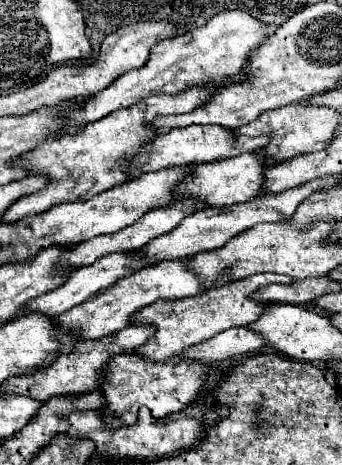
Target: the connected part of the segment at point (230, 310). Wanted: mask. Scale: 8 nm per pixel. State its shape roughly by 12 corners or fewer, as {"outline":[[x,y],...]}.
{"outline":[[257,273],[177,301],[155,301],[135,325],[157,335],[135,349],[155,361],[179,359],[229,327],[257,321],[267,303],[251,295]]}

